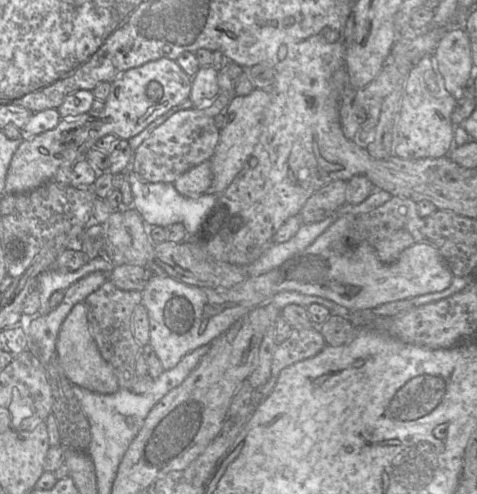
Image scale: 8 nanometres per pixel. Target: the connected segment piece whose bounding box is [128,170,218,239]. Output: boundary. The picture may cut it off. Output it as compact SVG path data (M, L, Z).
M128 170L128 182L133 194L133 208L141 215L149 228L154 226L167 228L173 224L181 223L187 231L187 239L200 230L218 199L217 195L210 192L196 198L182 196L172 183L152 183L141 179L132 170Z

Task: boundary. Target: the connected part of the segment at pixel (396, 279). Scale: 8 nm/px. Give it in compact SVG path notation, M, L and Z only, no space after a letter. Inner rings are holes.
M341 216L301 253L270 272L248 277L229 289L191 286L167 275L153 274L142 290L142 304L150 323L149 344L163 369L174 368L188 353L210 345L241 317L281 292L318 296L349 311L361 311L441 292L451 285L454 275L439 251L429 244L416 243L408 247L393 264L382 263L367 242L350 245L348 231L353 227L356 216Z

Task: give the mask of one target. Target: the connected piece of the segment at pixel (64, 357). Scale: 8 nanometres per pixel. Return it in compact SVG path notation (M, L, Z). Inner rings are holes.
M83 302L73 306L63 321L56 342L59 362L71 384L99 394L113 394L120 387L112 366L104 360L90 332Z

